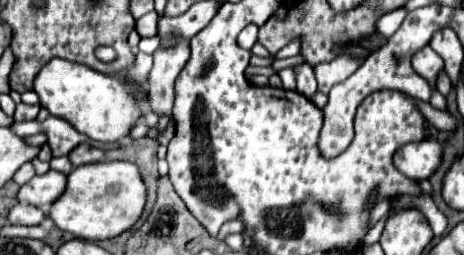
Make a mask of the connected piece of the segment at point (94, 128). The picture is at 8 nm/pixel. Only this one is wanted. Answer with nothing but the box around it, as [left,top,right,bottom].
[34,52,152,144]

